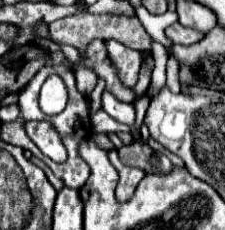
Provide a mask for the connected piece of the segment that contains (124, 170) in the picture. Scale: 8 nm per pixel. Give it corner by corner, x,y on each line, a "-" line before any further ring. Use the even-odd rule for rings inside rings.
117,149
110,151
108,157
113,167
119,171
117,199
119,199
119,201
125,201
125,199
129,199
129,195
133,195
137,183
145,177
145,171
143,171
143,169
135,169
135,167
127,167
127,165
123,165
119,159

